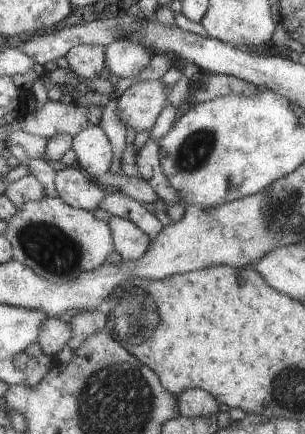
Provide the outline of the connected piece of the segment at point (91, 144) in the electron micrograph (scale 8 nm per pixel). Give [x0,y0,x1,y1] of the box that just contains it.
[72,125,114,176]

